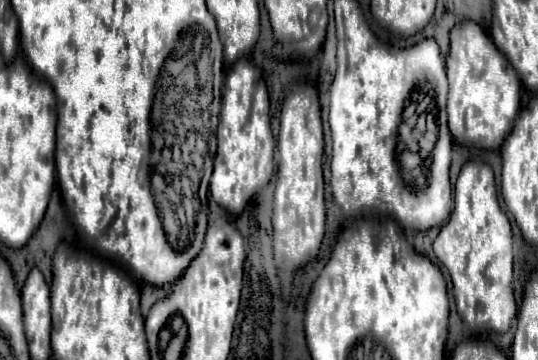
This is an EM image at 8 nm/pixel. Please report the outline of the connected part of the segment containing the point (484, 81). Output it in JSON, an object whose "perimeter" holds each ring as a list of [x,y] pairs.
{"perimeter":[[[464,22],[452,30],[446,68],[450,84],[446,112],[454,140],[484,150],[500,148],[510,134],[520,108],[520,82],[510,62],[498,54],[494,42],[476,22]]]}

